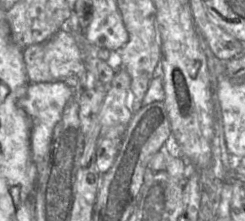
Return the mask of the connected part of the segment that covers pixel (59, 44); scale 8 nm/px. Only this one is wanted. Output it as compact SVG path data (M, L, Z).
M66 27L44 43L43 60L55 80L64 82L68 76L78 75L86 87L86 63L74 37Z

